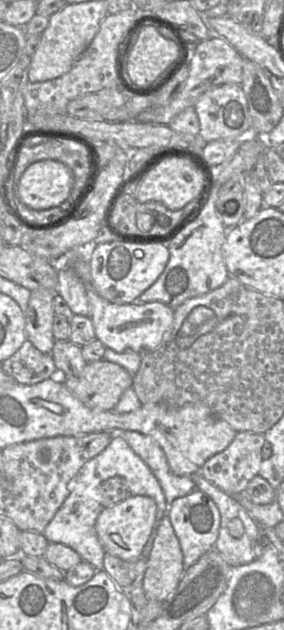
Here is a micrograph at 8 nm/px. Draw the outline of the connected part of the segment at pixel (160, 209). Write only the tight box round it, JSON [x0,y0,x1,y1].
[106,180,192,234]

